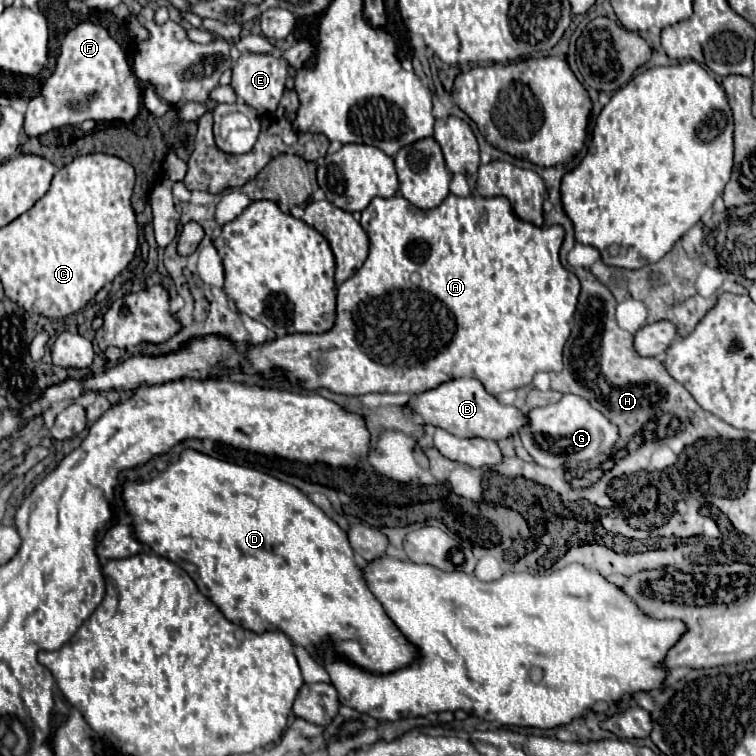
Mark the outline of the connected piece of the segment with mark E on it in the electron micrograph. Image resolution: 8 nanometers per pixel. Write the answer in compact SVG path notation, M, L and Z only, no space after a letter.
M243 54L233 66L231 88L235 90L239 100L243 100L245 104L251 104L253 108L259 108L259 112L275 112L279 106L279 100L285 92L285 78L289 74L295 74L295 70L289 68L281 56L275 56L275 54Z

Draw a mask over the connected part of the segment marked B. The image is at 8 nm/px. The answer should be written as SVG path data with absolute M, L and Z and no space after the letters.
M477 378L451 380L447 384L441 384L439 388L433 388L431 392L419 394L407 406L411 406L425 420L425 424L443 428L459 438L485 438L499 442L519 434L525 426L531 424L525 410L501 404L497 396L489 394Z

